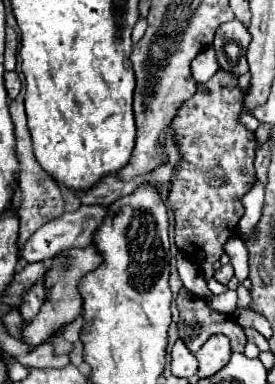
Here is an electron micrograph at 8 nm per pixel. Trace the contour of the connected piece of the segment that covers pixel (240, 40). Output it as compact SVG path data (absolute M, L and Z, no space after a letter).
M239 20L221 24L217 28L217 34L213 40L219 68L227 70L227 72L233 72L233 68L241 68L241 72L233 72L233 74L237 74L237 76L245 74L245 70L247 70L245 52L247 52L249 42L251 42L251 36Z

